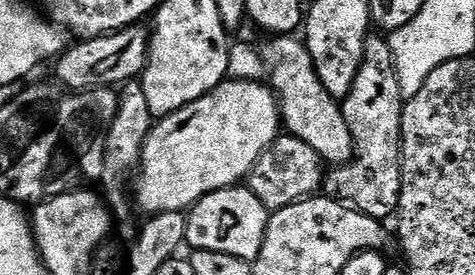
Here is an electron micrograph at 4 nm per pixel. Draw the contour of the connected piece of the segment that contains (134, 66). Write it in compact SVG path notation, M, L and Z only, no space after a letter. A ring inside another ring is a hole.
M141 25L124 27L121 31L112 31L110 35L74 42L74 47L72 44L56 60L56 82L71 91L91 91L94 87L116 88L136 80L149 60L150 32L143 28Z

